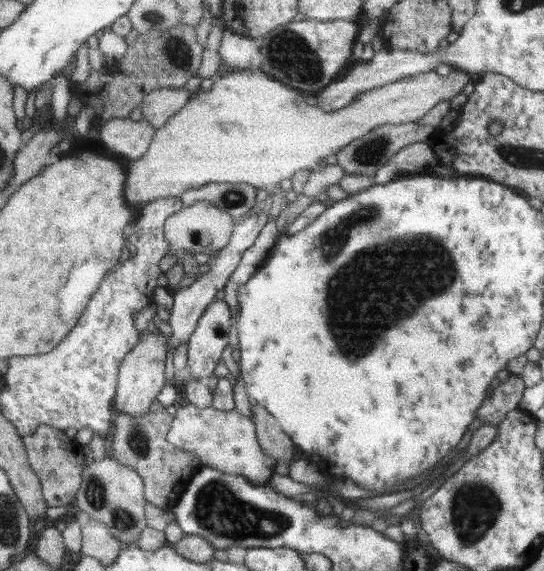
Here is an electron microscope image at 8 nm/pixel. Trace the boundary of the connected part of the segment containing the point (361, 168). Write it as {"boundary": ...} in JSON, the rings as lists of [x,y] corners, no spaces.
{"boundary":[[[414,122],[405,124],[384,124],[373,127],[368,133],[352,140],[336,152],[336,164],[341,166],[345,175],[365,175],[371,177],[375,171],[382,167],[390,156],[400,148],[413,142],[428,142],[432,136],[433,128],[423,128]]]}

